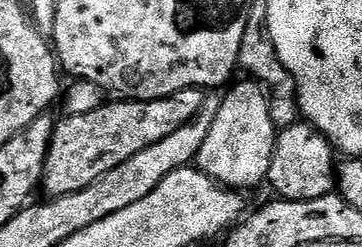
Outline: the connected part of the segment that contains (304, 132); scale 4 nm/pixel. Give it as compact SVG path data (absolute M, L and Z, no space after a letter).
M307 120L295 122L290 128L279 131L274 144L274 156L266 179L277 199L285 202L318 200L318 196L333 193L338 186L338 154L331 142Z

